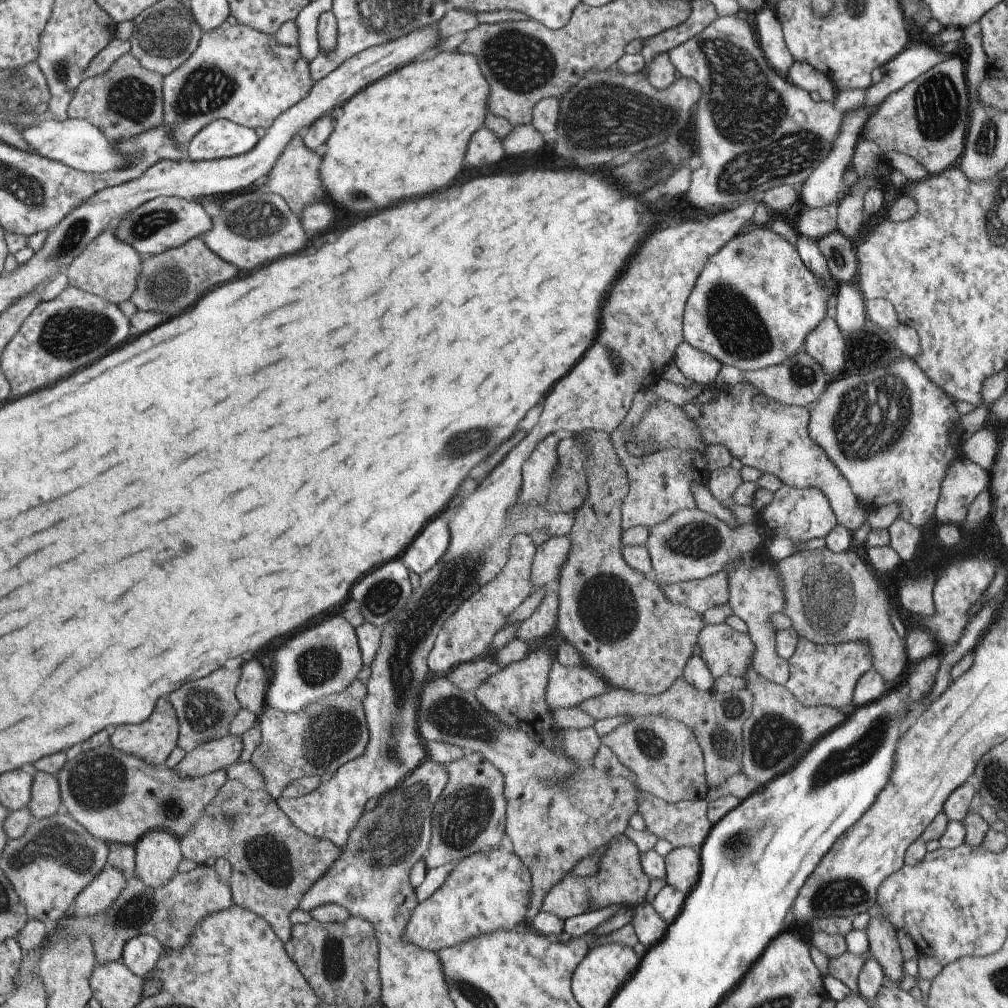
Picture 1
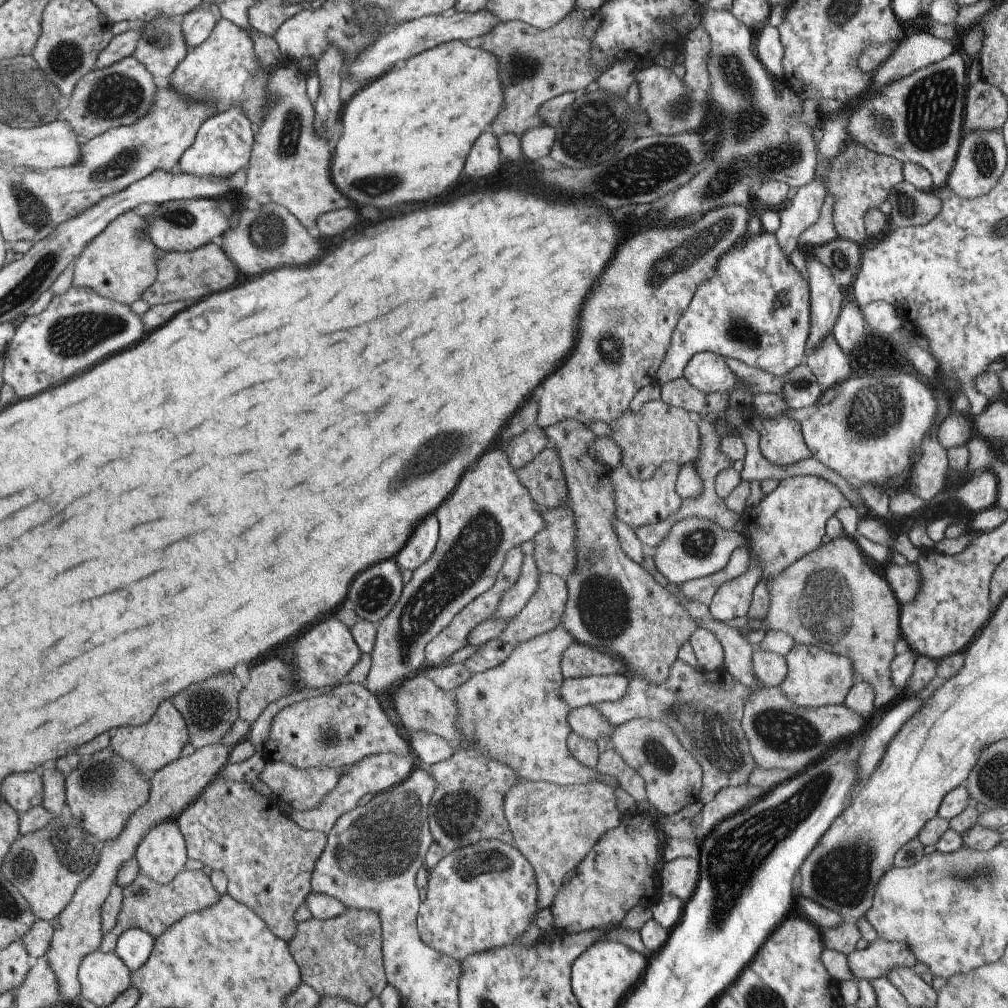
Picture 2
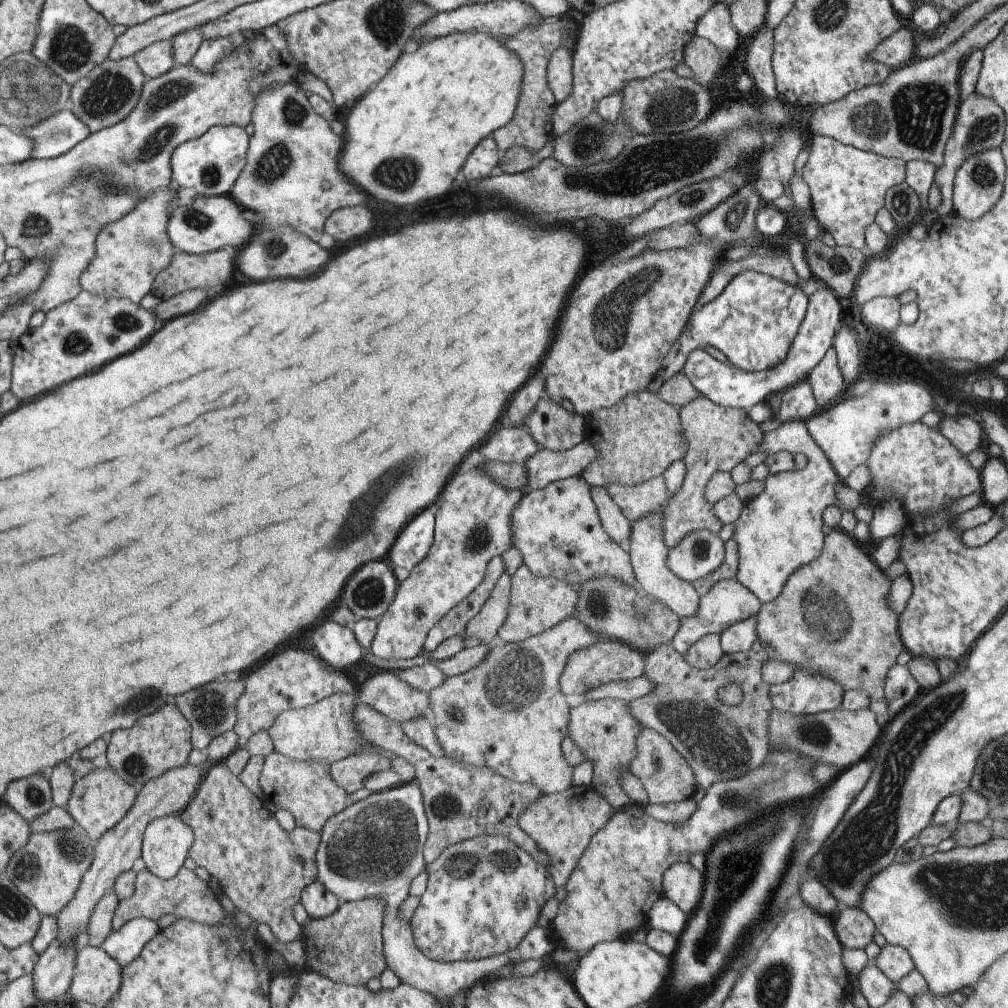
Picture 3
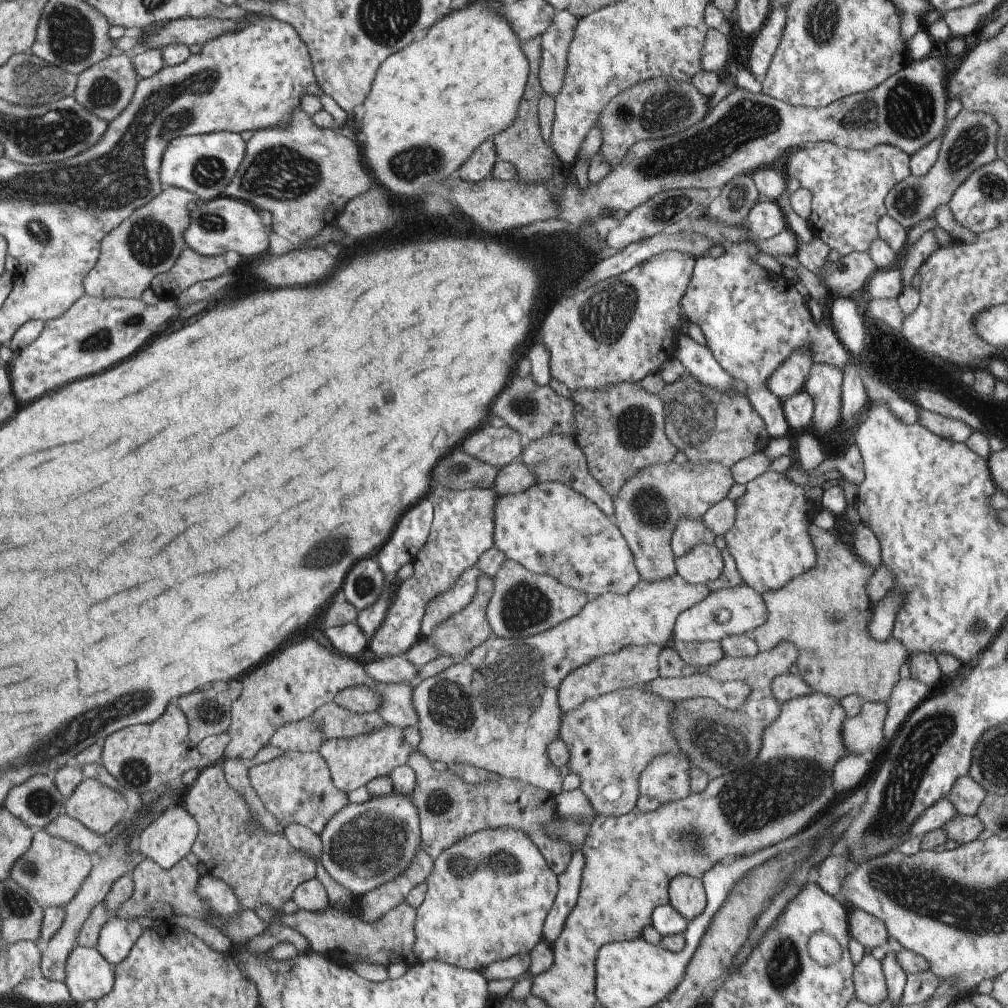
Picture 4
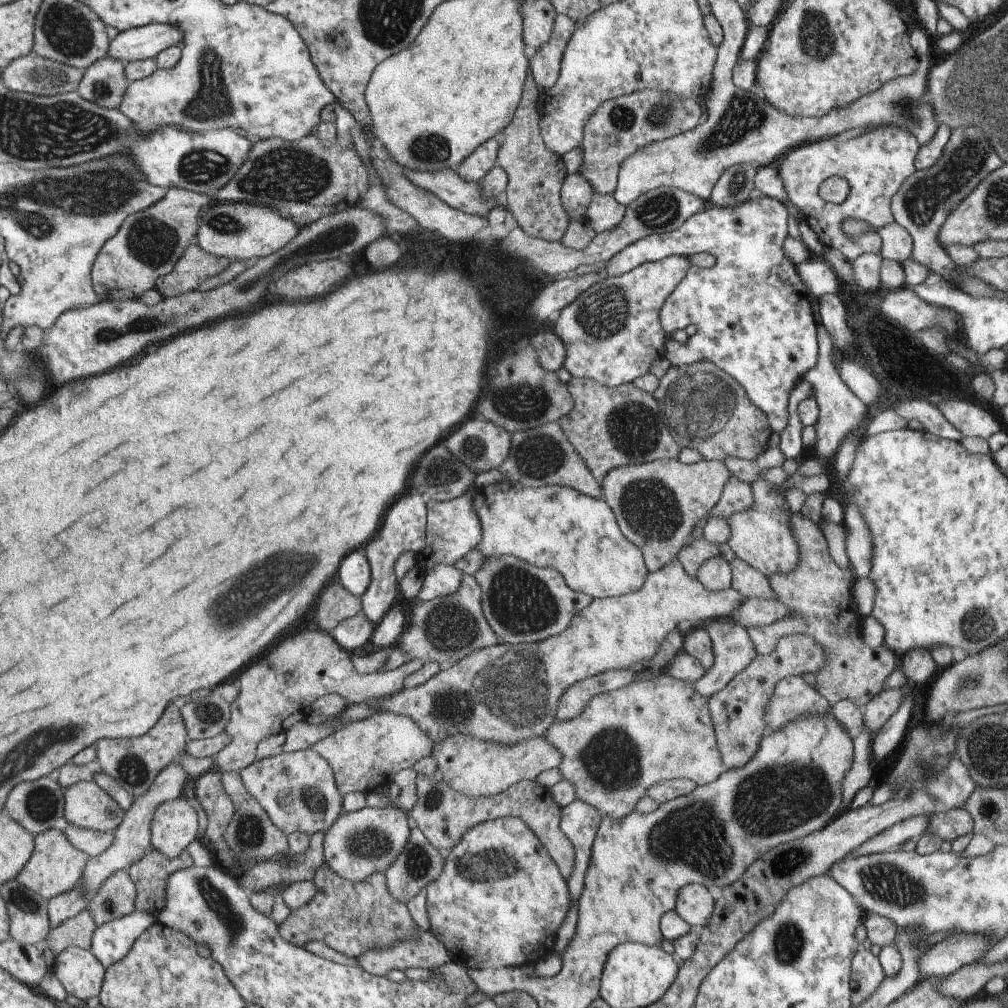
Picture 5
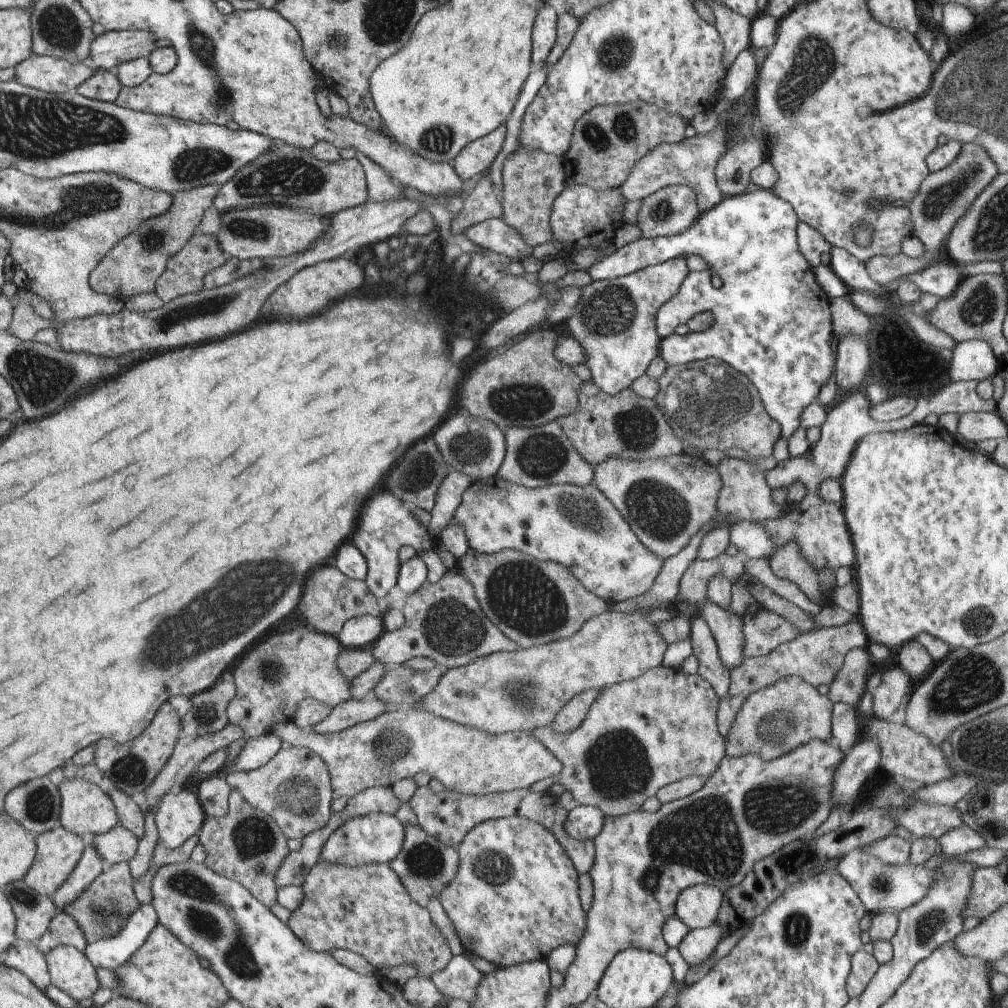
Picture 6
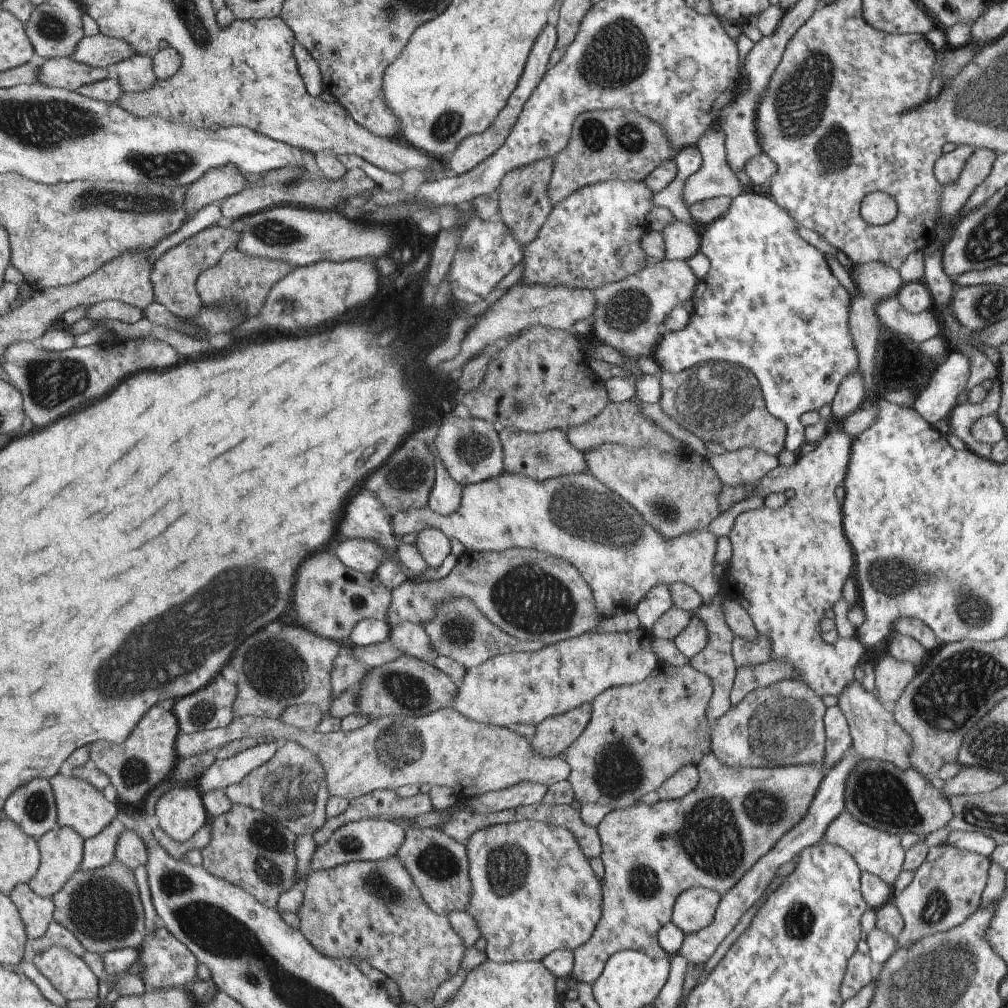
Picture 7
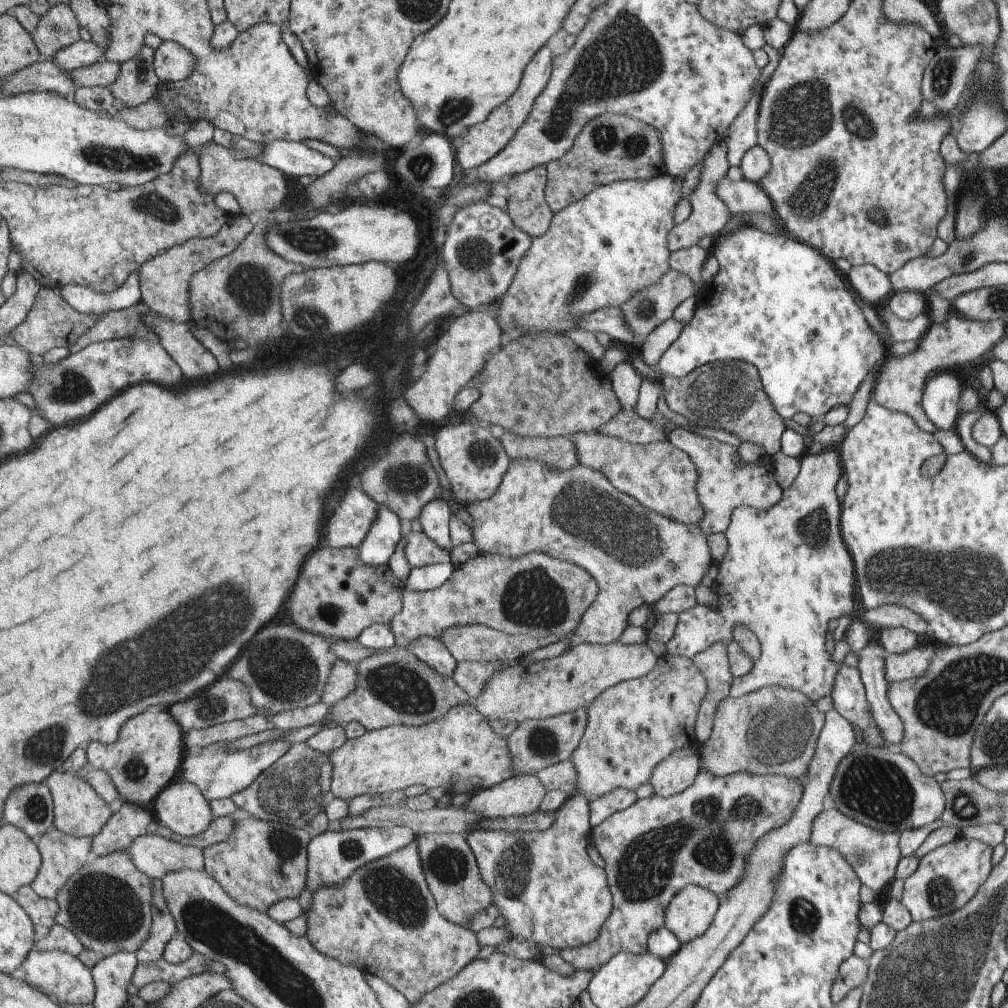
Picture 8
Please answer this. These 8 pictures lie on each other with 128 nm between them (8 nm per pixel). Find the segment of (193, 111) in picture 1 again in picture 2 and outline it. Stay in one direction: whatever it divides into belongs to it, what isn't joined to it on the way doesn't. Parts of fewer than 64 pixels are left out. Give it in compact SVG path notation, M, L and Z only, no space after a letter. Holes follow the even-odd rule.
M218 18L211 34L173 69L169 83L178 93L194 99L211 99L216 104L216 114L239 105L251 123L259 124L262 110L273 98L264 90L266 76L253 52L253 43L245 32L227 19Z

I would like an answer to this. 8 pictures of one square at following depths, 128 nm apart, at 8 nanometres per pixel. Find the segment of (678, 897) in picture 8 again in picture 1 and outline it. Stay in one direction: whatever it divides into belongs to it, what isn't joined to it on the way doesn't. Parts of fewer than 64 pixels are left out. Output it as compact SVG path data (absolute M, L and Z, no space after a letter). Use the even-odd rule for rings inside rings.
M673 848L664 856L664 865L667 885L685 895L692 890L700 871L700 858L694 849Z

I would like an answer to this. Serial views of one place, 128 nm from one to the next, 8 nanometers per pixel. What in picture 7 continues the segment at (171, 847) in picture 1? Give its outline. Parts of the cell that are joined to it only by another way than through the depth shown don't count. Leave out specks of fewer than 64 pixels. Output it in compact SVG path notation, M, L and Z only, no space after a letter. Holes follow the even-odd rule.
M192 782L173 784L154 803L158 827L174 841L191 838L207 821L201 794Z

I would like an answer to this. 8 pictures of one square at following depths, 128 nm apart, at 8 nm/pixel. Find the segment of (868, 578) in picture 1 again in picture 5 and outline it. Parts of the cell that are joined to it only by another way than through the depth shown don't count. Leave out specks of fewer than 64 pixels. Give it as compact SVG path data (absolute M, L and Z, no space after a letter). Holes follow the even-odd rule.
M793 513L790 530L798 546L798 564L786 573L776 572L768 576L768 583L776 600L791 607L794 612L787 618L771 624L750 626L746 633L757 655L767 655L780 637L802 634L813 637L824 650L826 664L815 673L813 688L830 706L840 700L848 700L857 708L863 708L881 689L883 680L895 668L895 653L883 646L869 648L861 640L861 617L852 601L853 572L841 569L829 557L822 532L813 521Z

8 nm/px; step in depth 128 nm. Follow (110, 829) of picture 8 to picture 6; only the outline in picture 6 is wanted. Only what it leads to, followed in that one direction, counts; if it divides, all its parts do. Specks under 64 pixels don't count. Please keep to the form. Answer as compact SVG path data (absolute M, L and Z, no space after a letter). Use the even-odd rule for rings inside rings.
M86 842L77 864L52 896L53 906L57 912L62 912L62 908L68 905L68 902L71 902L91 882L92 878L101 872L102 859L96 848Z

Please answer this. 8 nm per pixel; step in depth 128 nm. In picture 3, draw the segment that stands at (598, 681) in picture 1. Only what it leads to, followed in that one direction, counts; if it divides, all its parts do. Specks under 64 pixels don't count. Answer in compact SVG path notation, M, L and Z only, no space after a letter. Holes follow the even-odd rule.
M640 677L626 680L615 681L604 685L599 685L594 689L588 690L584 695L585 700L590 701L593 699L604 698L618 698L624 701L632 701L648 695L656 686L649 677Z

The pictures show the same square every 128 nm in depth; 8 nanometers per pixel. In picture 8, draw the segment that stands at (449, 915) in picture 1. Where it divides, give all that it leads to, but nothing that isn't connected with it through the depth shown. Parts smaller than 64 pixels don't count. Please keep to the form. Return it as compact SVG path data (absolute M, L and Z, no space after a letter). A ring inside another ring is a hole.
M572 793L556 811L553 824L546 830L541 830L541 832L504 832L503 830L473 829L465 836L467 845L475 858L477 872L479 872L479 876L481 876L481 882L483 882L483 884L489 888L489 892L491 892L491 905L494 905L497 908L498 914L504 918L505 924L503 928L505 928L507 934L509 934L509 938L507 938L505 942L499 941L494 946L493 952L495 952L495 954L497 954L497 952L499 952L499 954L507 954L507 956L517 958L517 960L540 959L541 954L539 953L539 948L548 947L559 952L563 949L578 948L579 946L583 946L583 944L589 944L589 942L592 942L595 936L597 936L597 932L601 924L605 922L605 918L609 916L612 906L611 894L606 884L604 870L599 868L599 866L595 866L585 851L589 843L589 833L591 830L588 824L588 802L585 796Z

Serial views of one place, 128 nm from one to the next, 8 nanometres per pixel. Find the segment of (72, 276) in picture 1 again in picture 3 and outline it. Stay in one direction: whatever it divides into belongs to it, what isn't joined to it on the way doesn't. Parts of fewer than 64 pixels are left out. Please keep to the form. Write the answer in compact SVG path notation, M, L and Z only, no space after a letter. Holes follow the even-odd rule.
M172 184L149 193L139 200L133 210L119 220L105 225L96 234L93 260L82 271L78 280L81 290L105 298L126 298L133 304L138 304L151 292L153 279L170 263L176 251L166 233L170 219L167 204L172 198L177 198L176 189Z

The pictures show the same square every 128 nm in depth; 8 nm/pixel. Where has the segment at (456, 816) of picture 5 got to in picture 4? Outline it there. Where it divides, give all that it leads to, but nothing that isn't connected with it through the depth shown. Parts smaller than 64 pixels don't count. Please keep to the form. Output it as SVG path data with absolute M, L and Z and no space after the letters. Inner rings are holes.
M417 749L409 755L406 765L414 772L416 780L410 799L417 809L419 846L433 861L465 835L486 828L509 827L524 832L533 841L553 874L561 874L567 868L570 844L561 837L546 833L546 827L557 812L555 797L551 794L529 783L499 776L477 785L466 785L448 770L435 771Z

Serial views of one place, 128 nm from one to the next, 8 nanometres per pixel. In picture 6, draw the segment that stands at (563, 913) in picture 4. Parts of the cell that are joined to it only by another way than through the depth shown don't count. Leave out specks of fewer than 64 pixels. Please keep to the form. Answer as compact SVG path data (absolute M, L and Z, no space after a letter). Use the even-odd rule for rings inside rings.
M577 805L567 813L564 829L572 838L586 841L602 830L602 818L605 815L597 807Z

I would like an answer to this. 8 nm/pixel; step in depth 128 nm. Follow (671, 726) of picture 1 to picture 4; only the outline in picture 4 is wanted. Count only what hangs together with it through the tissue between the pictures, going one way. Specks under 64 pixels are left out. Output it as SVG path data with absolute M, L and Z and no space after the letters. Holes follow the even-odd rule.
M683 756L655 757L638 778L639 796L655 798L660 803L685 798L690 793L688 766Z

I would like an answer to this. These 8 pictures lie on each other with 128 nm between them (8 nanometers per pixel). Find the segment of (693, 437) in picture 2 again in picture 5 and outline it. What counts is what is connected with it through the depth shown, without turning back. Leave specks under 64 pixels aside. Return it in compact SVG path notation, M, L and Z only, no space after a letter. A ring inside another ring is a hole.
M571 377L566 387L572 398L572 409L565 416L558 418L557 423L562 428L565 438L587 465L589 474L592 474L599 484L603 475L615 466L648 466L659 459L676 458L680 447L669 435L659 403L652 394L639 390L632 382L605 388L588 378Z

